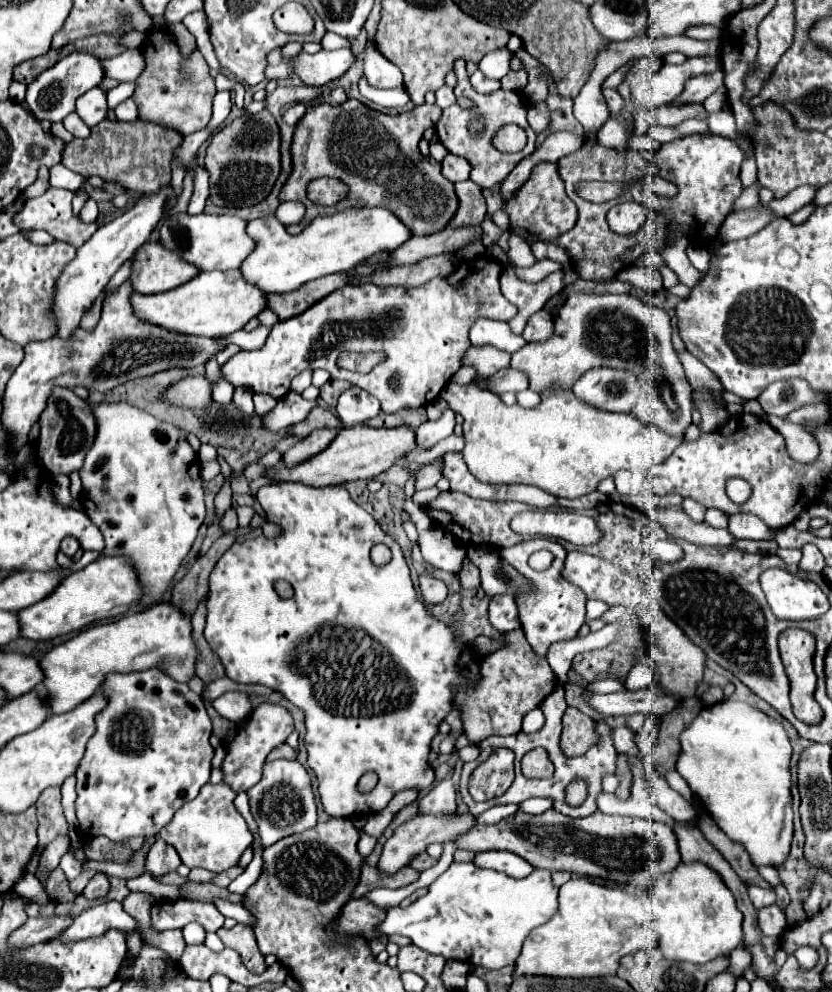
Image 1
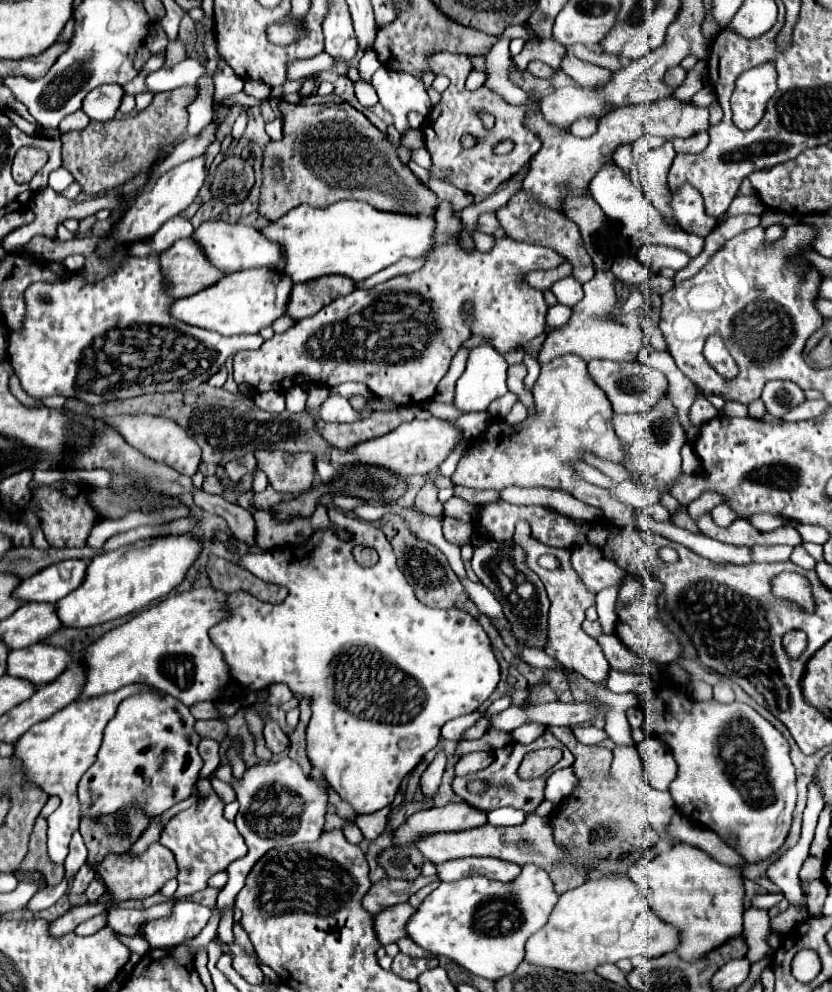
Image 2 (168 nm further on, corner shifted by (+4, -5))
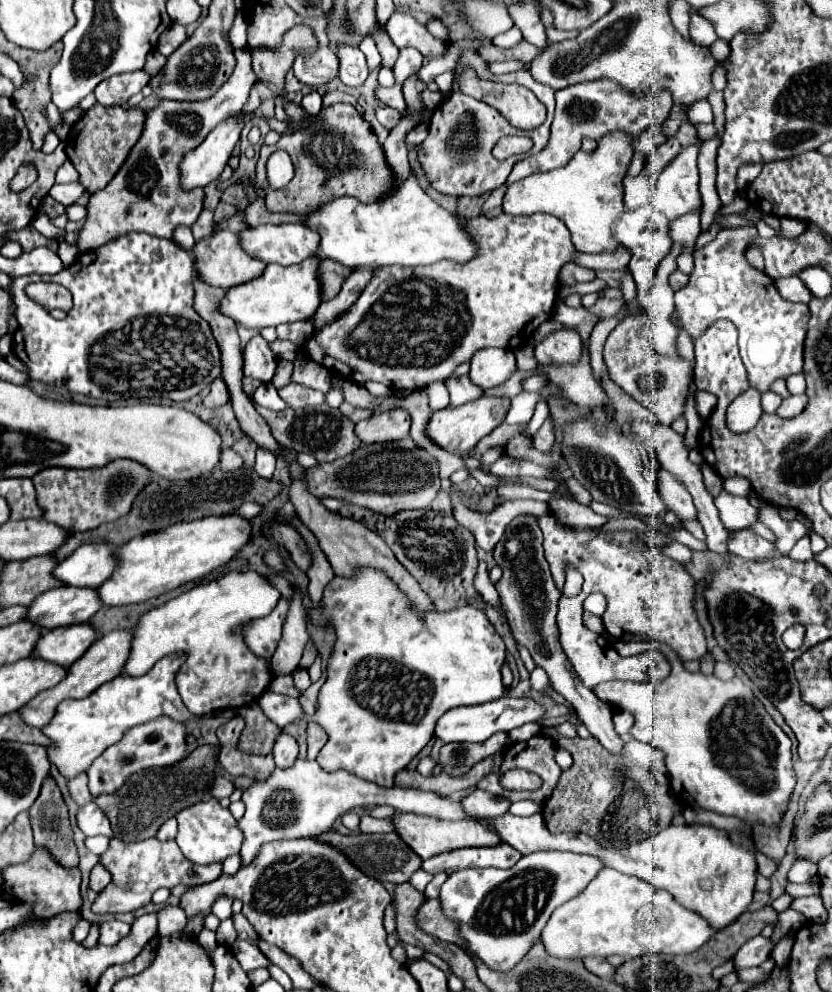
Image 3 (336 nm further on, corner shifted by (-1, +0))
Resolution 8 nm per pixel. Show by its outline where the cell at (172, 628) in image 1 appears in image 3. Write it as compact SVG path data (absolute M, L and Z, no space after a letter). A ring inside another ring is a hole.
M231 571L215 581L197 585L189 589L187 593L167 601L165 605L159 605L145 613L133 633L133 643L131 643L131 655L125 663L125 673L129 675L143 675L147 673L161 657L171 655L171 653L187 653L187 661L179 669L177 675L177 687L179 695L185 703L185 707L193 715L207 715L215 713L221 709L239 709L243 705L255 703L263 691L267 691L269 683L273 681L273 671L271 663L263 657L257 657L249 651L249 647L243 641L241 635L241 623L249 623L255 619L261 619L269 615L275 605L279 603L281 593L271 585L271 581L257 571Z

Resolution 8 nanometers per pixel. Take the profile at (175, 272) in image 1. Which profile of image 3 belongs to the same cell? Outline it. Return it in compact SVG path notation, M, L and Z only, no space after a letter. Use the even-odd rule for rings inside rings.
M217 231L211 237L207 237L195 245L195 269L197 269L199 277L209 285L229 289L239 283L247 283L247 281L255 279L255 275L263 273L263 267L267 267L267 265L261 259L247 255L239 247L239 235L231 233L231 231Z

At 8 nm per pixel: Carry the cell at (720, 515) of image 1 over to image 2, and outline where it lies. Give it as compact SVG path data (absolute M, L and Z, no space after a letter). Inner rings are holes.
M726 504L714 506L712 512L710 512L710 516L712 516L712 520L714 520L716 526L728 526L728 524L732 524L732 520L738 518Z

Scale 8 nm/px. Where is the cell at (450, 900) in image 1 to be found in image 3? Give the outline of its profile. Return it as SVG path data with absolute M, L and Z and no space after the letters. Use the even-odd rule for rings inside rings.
M537 851L523 855L511 869L459 869L449 875L441 887L441 905L447 917L459 921L459 931L471 953L475 953L487 967L495 971L509 971L517 965L531 943L541 937L551 913L565 901L579 895L587 883L599 873L601 861L589 855L577 855L567 851Z

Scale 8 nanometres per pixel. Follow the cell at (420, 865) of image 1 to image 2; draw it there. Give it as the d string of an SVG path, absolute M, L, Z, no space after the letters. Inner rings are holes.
M392 846L390 850L380 854L380 864L390 878L414 880L422 872L422 852L416 846Z

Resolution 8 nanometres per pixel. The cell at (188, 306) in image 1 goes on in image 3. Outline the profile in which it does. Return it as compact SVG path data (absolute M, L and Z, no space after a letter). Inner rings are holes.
M311 257L305 259L299 265L283 267L277 263L267 265L265 273L249 283L231 287L221 301L221 313L231 317L233 321L251 327L251 329L263 329L263 327L277 327L281 323L295 323L305 321L315 315L317 307L321 305L321 283L319 283L319 259Z

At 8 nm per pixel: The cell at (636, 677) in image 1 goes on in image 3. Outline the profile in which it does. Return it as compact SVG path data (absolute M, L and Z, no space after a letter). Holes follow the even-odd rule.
M617 641L613 645L619 655L639 655L647 649L659 649L671 663L673 675L661 683L627 683L627 681L609 681L599 683L593 691L613 709L627 711L635 717L631 735L637 741L645 741L655 749L665 753L665 765L671 777L671 791L685 807L703 807L719 815L735 815L749 825L763 821L767 825L777 825L781 815L787 811L787 801L795 787L795 771L791 767L791 741L781 731L779 725L765 711L763 703L753 695L751 687L745 685L739 677L721 681L715 675L703 675L701 671L689 673L683 667L683 661L667 647L665 643L655 641Z

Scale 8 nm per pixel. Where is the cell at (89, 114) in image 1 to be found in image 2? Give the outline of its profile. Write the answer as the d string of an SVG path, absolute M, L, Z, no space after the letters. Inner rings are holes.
M104 84L94 88L82 100L82 112L94 122L108 122L114 118L120 100L122 100L122 86L118 84Z

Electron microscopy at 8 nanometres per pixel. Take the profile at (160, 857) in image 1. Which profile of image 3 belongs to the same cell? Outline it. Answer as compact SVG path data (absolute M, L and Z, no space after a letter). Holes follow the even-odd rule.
M111 839L109 849L101 857L103 867L111 871L111 883L103 889L103 893L97 895L93 903L93 913L97 915L123 915L137 911L145 907L151 901L151 895L161 889L173 889L177 885L201 885L211 883L221 875L223 865L211 863L211 865L195 865L185 855L181 855L181 849L175 841L161 843L159 839L145 839L135 843L125 843L121 839Z

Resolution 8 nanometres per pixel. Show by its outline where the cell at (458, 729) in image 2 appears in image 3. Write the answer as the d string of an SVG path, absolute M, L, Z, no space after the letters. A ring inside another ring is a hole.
M501 697L497 701L481 703L481 705L469 705L469 707L455 707L447 711L439 723L435 725L435 737L439 737L443 743L465 743L465 741L485 741L493 733L509 733L513 727L519 727L529 721L537 721L543 717L543 707L533 699L511 699Z

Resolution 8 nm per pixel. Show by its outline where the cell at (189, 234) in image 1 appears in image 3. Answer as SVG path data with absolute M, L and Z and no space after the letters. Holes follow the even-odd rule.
M283 223L283 225L259 225L245 227L241 231L241 247L251 257L257 257L265 263L279 263L283 267L291 267L301 263L307 257L313 257L319 249L319 233L309 231L305 223Z

